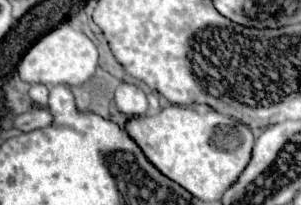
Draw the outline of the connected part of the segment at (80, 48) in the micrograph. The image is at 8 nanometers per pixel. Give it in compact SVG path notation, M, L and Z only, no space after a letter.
M60 25L46 33L18 63L20 79L26 83L42 83L42 85L84 85L98 67L98 49L96 45L78 29L68 25Z

